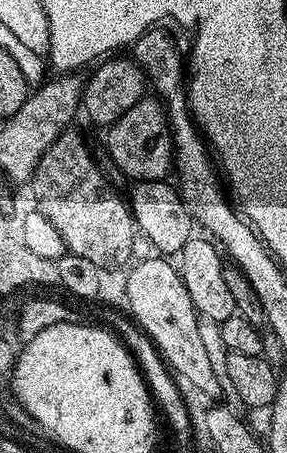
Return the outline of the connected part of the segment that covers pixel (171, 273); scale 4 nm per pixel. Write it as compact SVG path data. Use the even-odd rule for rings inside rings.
M151 255L145 261L137 260L127 270L128 278L123 278L123 300L128 300L127 312L136 324L147 333L153 344L159 349L160 356L167 362L168 368L176 377L194 383L197 394L216 399L221 396L218 375L214 370L202 344L198 331L200 314L196 312L194 303L190 303L190 291L186 291L186 283L182 283L180 270L171 260L160 255Z

